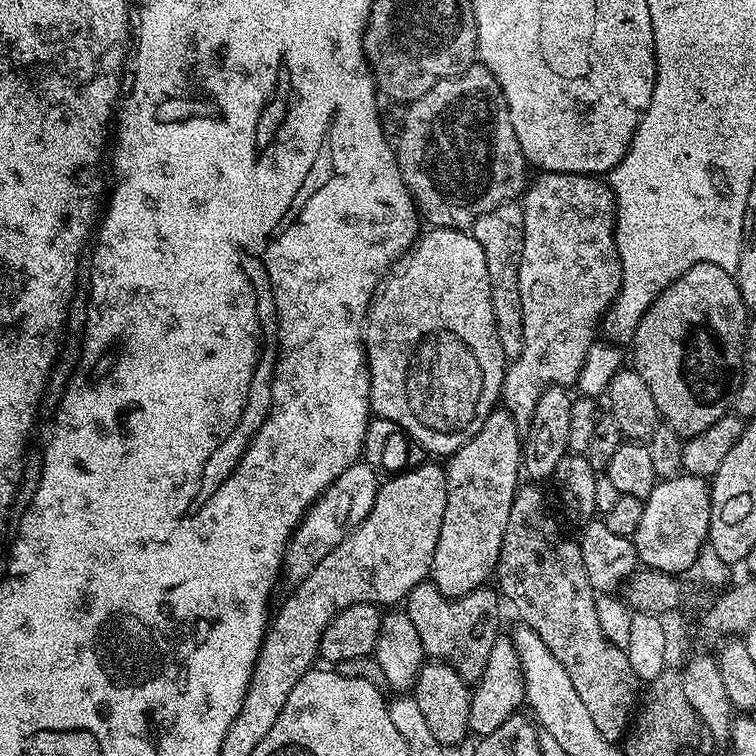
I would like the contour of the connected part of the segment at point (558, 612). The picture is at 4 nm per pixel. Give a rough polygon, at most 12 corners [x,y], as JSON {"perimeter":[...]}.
{"perimeter":[[540,488],[514,494],[498,592],[550,646],[598,734],[642,681],[606,638],[580,545]]}

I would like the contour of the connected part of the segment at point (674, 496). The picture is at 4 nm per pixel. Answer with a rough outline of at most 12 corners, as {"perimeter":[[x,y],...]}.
{"perimeter":[[705,477],[661,479],[644,501],[637,561],[684,574],[706,546]]}

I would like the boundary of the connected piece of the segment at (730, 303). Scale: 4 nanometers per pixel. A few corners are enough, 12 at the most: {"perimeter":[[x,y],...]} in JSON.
{"perimeter":[[690,266],[648,307],[631,367],[682,438],[729,415],[750,313]]}

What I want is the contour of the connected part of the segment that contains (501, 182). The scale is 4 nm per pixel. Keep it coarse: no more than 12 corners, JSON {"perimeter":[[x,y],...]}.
{"perimeter":[[473,66],[407,108],[396,161],[431,227],[471,229],[530,168]]}

